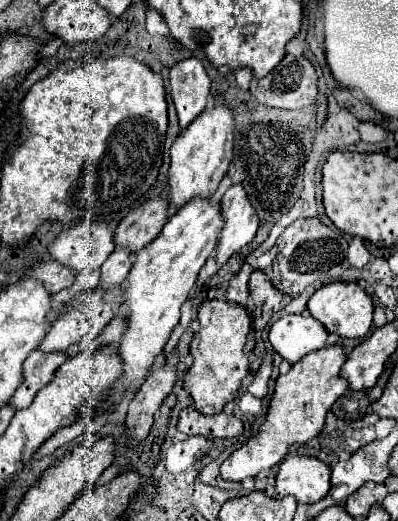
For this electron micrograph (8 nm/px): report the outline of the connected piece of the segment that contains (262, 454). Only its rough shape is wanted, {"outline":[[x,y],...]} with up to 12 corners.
{"outline":[[342,347],[308,353],[274,385],[258,435],[220,465],[242,481],[322,431],[348,391]]}

